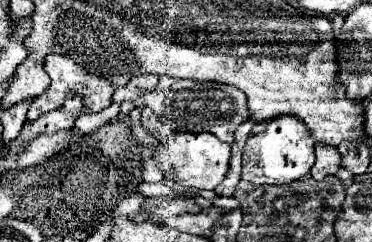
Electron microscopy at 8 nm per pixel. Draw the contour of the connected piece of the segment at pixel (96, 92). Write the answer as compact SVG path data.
M50 53L50 55L46 55L44 69L46 69L46 73L50 75L52 83L50 83L50 87L48 87L40 97L36 97L36 99L32 101L30 111L28 111L28 115L26 115L30 121L42 117L44 113L50 113L50 111L62 107L64 101L66 101L68 91L76 91L78 95L84 95L84 101L86 101L86 107L88 107L90 113L98 113L98 111L106 109L106 107L112 103L112 95L114 95L114 89L116 89L116 87L114 87L108 79L102 79L100 75L88 73L84 67L80 67L78 63L74 63L72 57Z

